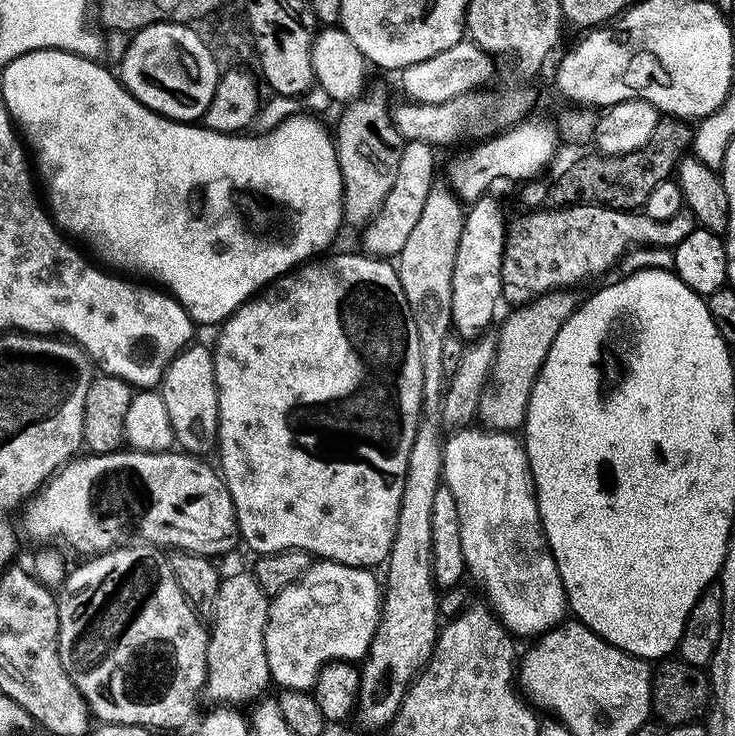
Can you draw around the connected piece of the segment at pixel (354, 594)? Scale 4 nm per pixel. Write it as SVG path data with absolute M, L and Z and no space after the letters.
M320 560L298 582L286 586L277 596L271 597L266 622L266 662L270 666L271 683L281 689L309 691L314 686L324 664L331 660L363 661L380 621L382 584L375 571L335 564L333 560Z

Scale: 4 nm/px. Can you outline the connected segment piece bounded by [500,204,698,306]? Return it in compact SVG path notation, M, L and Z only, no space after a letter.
M600 204L544 206L529 212L516 228L509 227L504 237L500 294L508 306L529 304L547 292L575 289L575 284L615 269L629 252L641 246L671 250L698 227L686 206L665 220L655 220L640 210L603 208Z

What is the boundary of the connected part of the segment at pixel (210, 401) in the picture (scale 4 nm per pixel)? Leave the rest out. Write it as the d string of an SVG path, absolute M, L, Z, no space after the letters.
M193 342L183 348L170 362L164 379L158 385L161 398L166 402L166 414L170 414L170 426L175 443L192 456L207 457L208 451L217 447L218 390L209 345Z

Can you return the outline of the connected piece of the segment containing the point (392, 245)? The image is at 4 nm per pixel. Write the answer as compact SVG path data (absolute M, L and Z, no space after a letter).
M409 140L402 150L402 162L398 166L398 178L394 178L394 190L386 194L386 202L378 210L378 214L370 223L364 225L363 251L377 258L399 257L402 246L406 246L406 238L414 231L418 218L422 218L422 210L426 207L426 194L430 194L436 176L436 156L433 145L423 144L418 140Z

